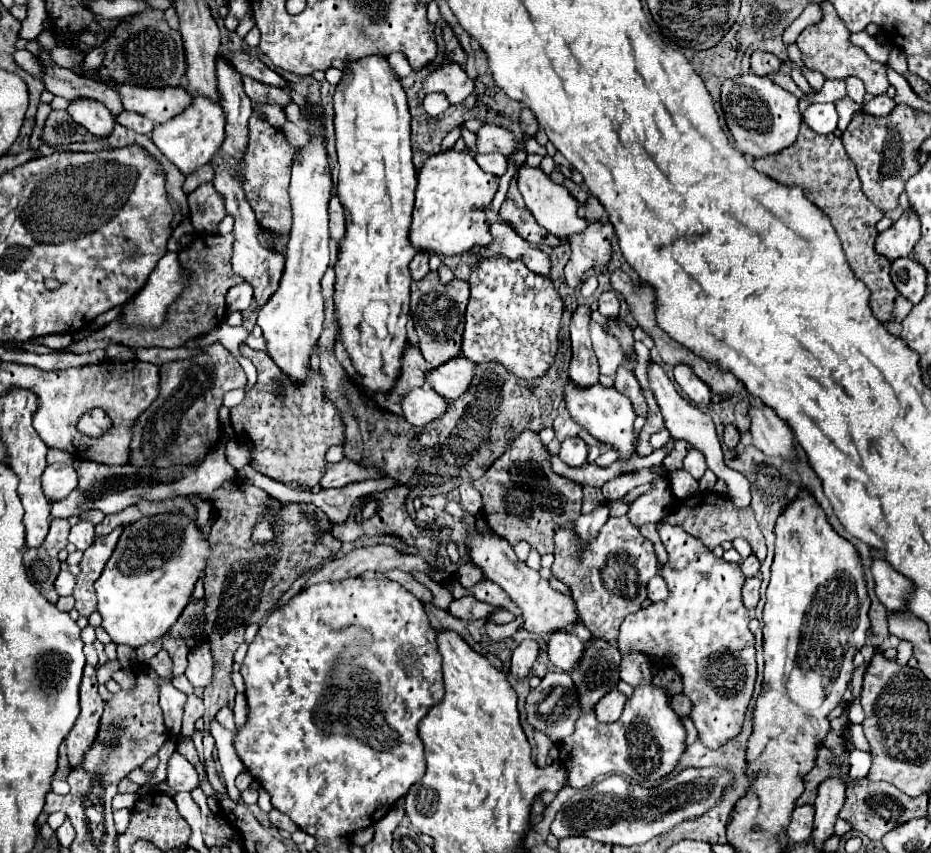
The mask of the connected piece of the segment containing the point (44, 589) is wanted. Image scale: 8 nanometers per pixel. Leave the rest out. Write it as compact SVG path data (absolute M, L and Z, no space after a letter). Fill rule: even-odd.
M53 519L45 541L39 547L27 547L23 553L23 563L29 581L47 601L53 603L59 599L59 595L53 589L53 581L61 571L61 561L57 559L57 553L67 547L69 529L71 525L67 519Z

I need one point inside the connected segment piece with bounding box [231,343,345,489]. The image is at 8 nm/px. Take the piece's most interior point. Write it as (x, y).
(288, 426)

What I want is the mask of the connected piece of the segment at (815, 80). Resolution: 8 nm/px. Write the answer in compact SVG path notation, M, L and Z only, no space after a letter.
M803 69L803 75L807 77L807 81L809 81L809 85L811 85L811 89L815 89L817 93L823 89L823 83L825 83L825 77L819 73L819 71L807 71L807 69Z

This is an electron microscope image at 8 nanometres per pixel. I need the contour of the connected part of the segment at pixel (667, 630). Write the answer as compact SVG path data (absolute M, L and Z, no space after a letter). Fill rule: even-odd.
M661 525L657 529L669 553L669 563L661 571L669 585L669 599L627 615L617 637L617 647L621 647L623 655L639 651L651 661L665 659L681 675L683 693L691 701L689 717L697 727L699 741L707 749L717 749L741 733L753 697L757 651L749 621L755 619L755 609L743 605L741 587L745 575L739 563L715 557L683 527Z

